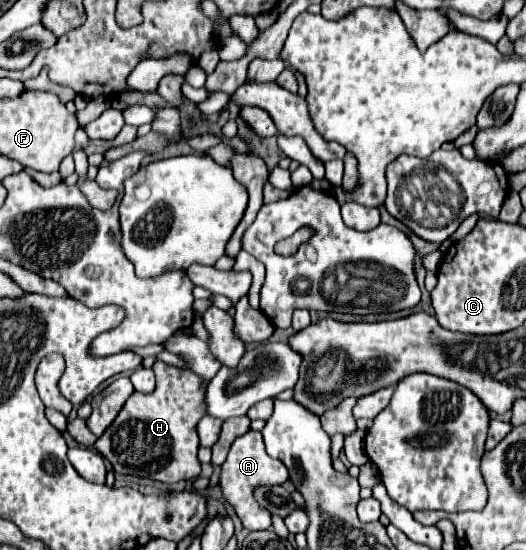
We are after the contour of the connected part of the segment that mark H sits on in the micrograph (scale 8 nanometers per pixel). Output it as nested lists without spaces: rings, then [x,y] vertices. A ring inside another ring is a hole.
[[[163,361],[153,365],[157,387],[153,393],[133,393],[119,411],[113,425],[97,439],[95,449],[111,461],[115,473],[137,475],[161,483],[179,483],[199,477],[197,423],[205,415],[207,383],[193,371]]]

